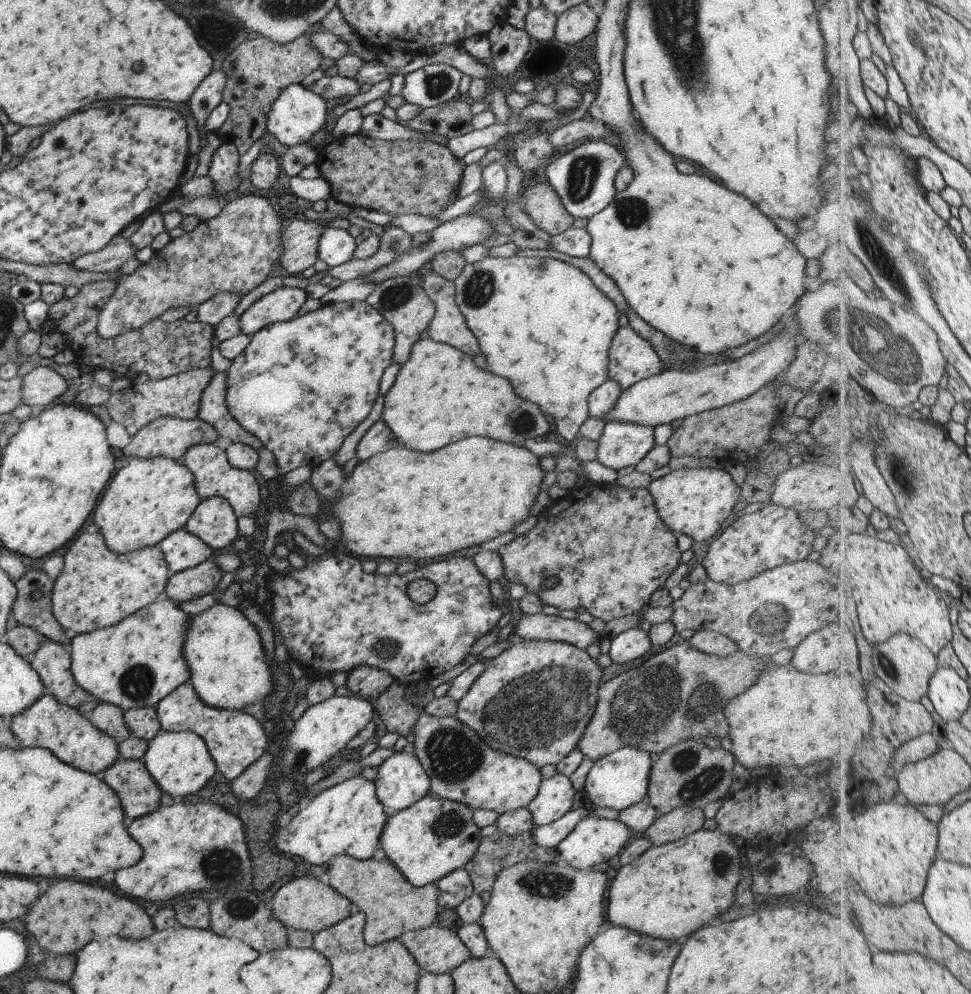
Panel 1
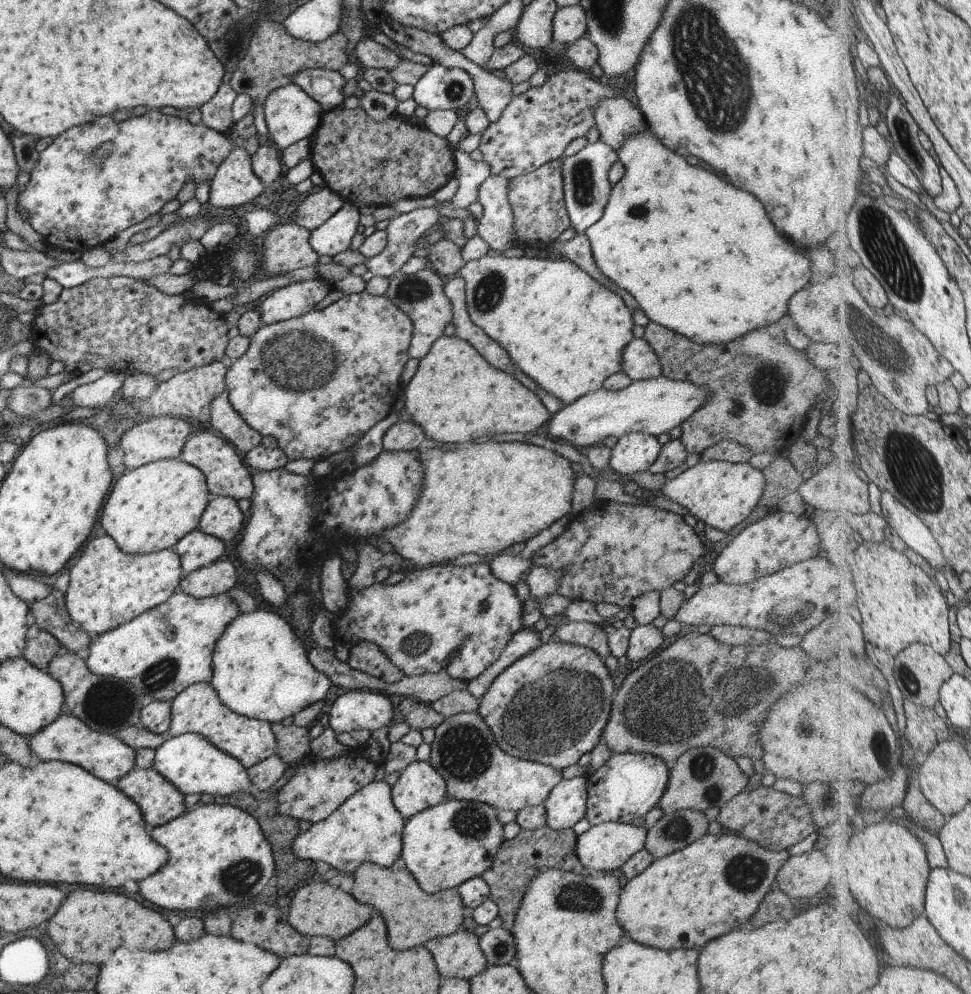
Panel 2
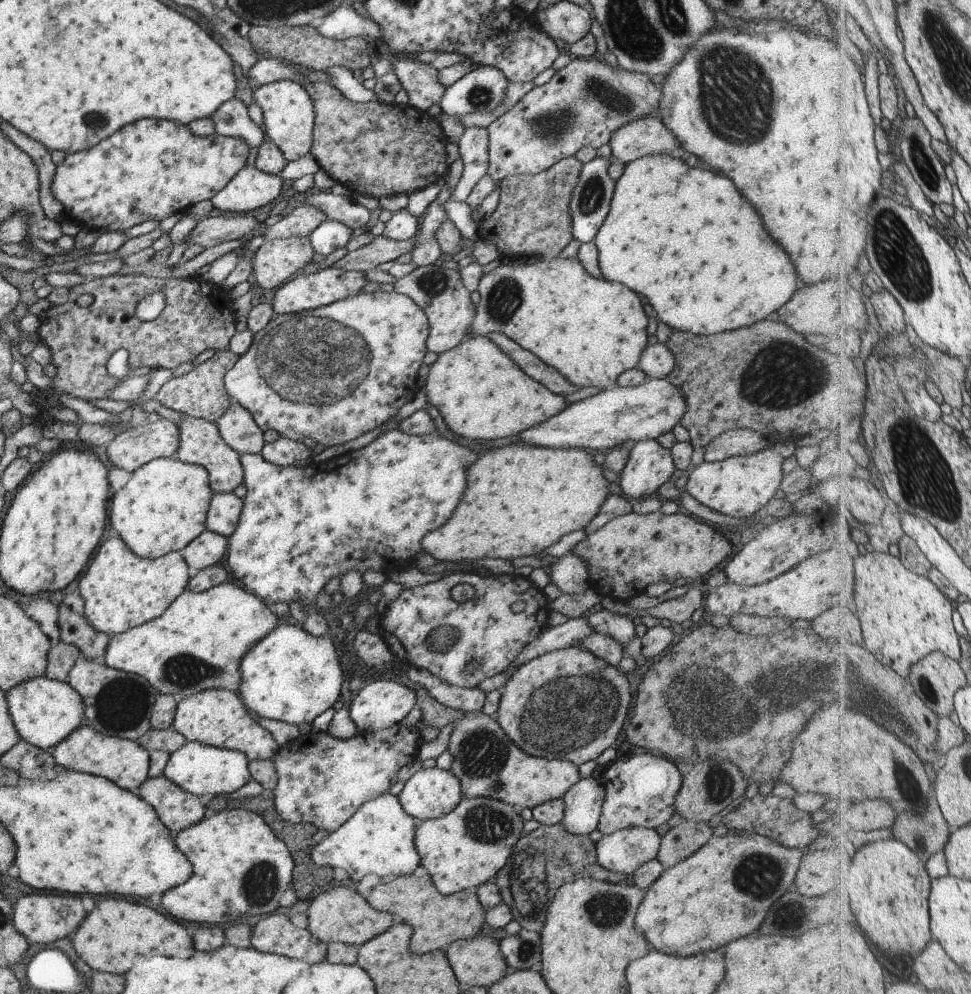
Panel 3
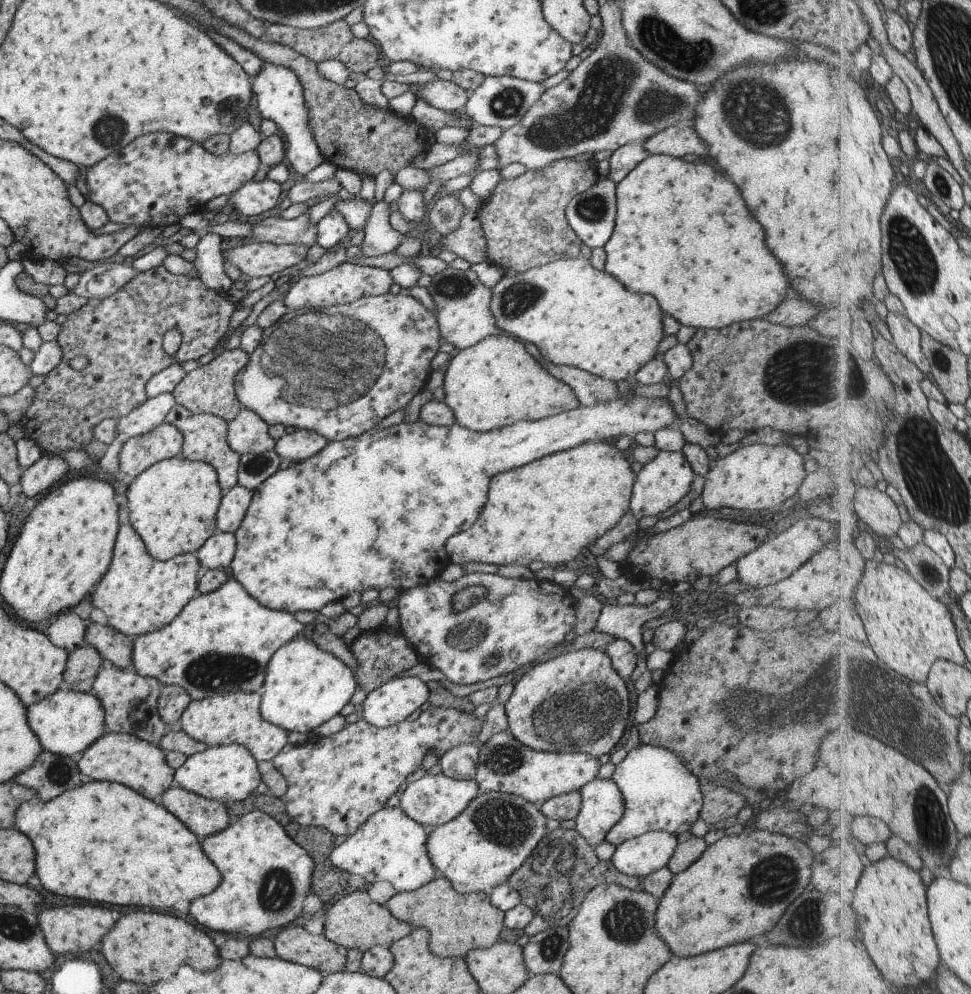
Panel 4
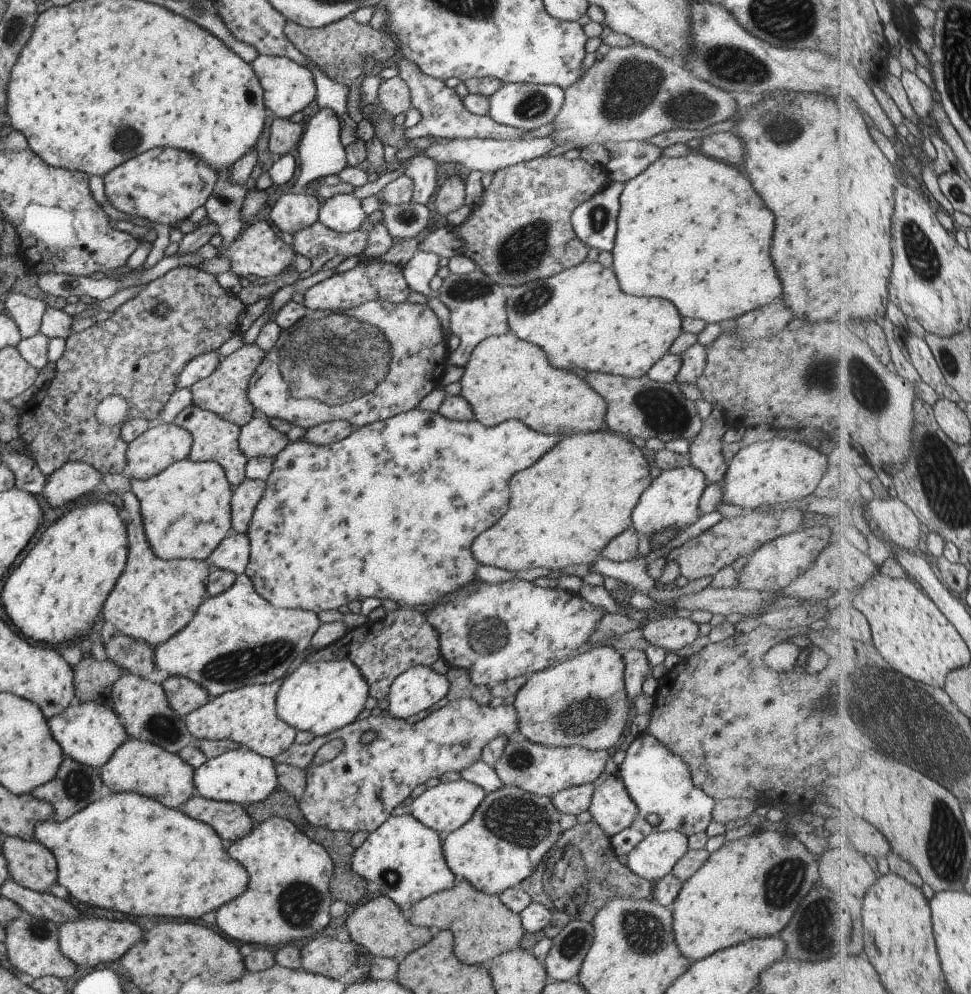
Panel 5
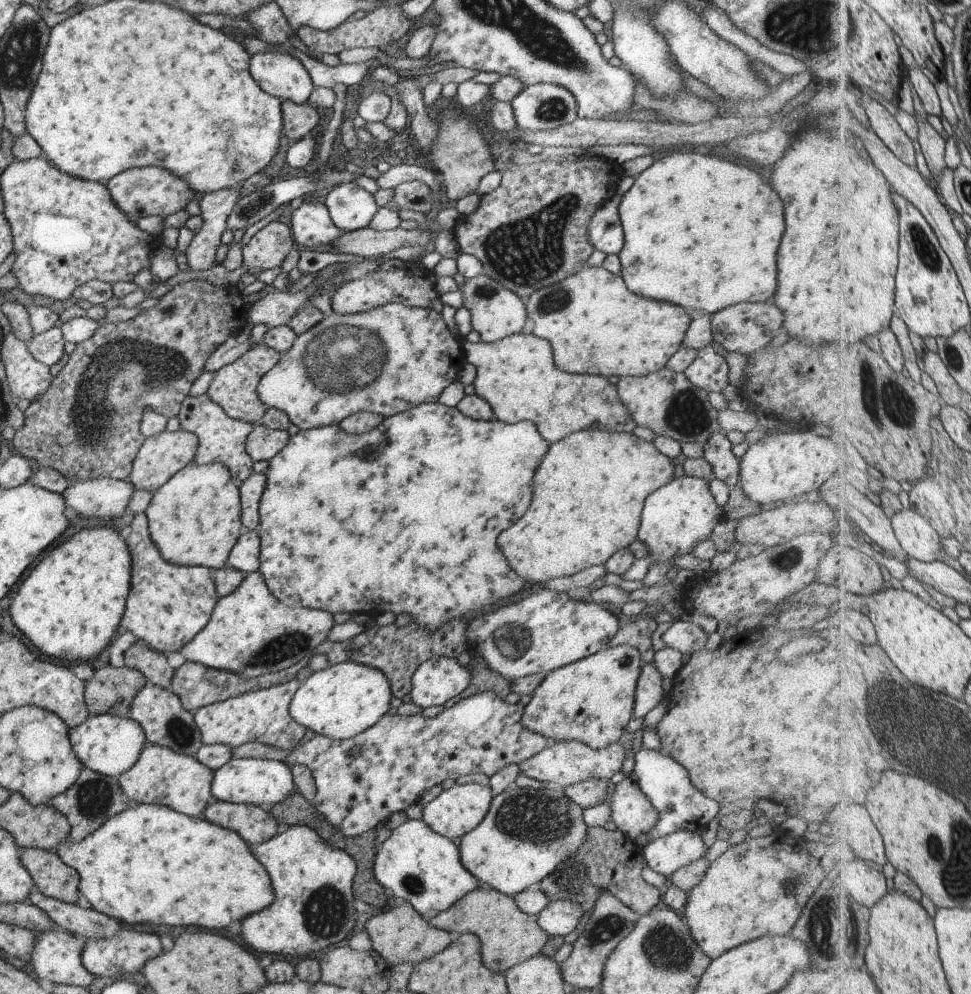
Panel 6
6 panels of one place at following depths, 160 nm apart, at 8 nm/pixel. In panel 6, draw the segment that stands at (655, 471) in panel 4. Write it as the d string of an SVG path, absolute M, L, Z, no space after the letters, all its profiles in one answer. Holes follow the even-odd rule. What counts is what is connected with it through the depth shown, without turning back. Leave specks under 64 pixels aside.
M697 477L674 478L660 486L645 498L636 538L645 545L647 555L635 561L620 577L625 580L641 580L649 565L679 558L693 550L693 546L711 536L711 530L724 519L725 514L711 496L708 482Z

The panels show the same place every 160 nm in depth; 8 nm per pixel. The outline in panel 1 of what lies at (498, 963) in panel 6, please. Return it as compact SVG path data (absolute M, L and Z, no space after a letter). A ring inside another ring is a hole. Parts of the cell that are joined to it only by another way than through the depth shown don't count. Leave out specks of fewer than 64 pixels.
M333 856L327 862L328 885L345 900L351 902L355 911L361 911L365 918L363 942L368 947L376 946L385 940L399 939L403 932L427 928L439 910L437 888L434 884L411 886L399 870L387 859L355 859L351 856Z

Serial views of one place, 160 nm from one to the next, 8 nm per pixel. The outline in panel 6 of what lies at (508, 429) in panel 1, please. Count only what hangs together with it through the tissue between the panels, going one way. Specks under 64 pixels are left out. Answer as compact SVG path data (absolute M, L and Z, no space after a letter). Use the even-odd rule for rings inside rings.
M515 333L492 343L461 344L466 362L475 366L474 393L489 403L494 418L513 424L529 420L549 444L585 429L631 433L636 424L628 408L618 400L617 389L603 376L567 374L553 366L551 346L532 334Z

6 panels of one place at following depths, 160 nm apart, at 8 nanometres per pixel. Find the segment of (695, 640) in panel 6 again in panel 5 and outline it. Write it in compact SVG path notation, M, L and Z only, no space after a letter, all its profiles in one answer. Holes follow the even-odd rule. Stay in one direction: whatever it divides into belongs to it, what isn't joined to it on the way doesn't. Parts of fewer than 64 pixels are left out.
M671 614L664 616L652 616L652 620L643 622L638 627L643 640L649 645L660 646L667 652L679 650L687 644L691 644L697 634L697 624L689 617L674 617Z

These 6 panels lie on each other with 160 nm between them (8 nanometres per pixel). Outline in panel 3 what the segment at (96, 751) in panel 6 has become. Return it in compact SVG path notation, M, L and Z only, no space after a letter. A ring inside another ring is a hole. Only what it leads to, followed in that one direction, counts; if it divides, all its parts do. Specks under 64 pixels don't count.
M35 677L5 693L7 708L18 735L40 749L51 749L83 725L84 702L67 682Z

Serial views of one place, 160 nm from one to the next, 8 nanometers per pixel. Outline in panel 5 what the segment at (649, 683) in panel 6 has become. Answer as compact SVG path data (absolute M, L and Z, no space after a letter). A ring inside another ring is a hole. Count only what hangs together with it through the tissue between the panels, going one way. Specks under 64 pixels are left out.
M628 649L621 652L624 662L624 689L629 700L635 700L641 694L641 684L649 672L650 664L643 651Z

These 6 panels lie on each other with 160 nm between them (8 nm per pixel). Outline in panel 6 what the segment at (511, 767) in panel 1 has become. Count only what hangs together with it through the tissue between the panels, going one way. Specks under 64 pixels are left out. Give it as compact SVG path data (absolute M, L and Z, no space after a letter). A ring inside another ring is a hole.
M579 741L549 742L535 756L518 764L515 768L520 774L534 778L535 780L550 782L553 787L563 789L588 778L607 779L619 771L623 760L627 758L625 748L618 743L609 743L600 749L592 749L590 746Z

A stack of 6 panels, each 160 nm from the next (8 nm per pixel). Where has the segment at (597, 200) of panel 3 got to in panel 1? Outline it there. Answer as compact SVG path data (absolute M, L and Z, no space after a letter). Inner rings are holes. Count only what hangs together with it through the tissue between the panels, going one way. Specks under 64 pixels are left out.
M586 139L575 146L558 151L545 165L549 188L557 194L563 209L573 218L591 218L613 200L613 182L617 172L627 165L627 158L612 140Z

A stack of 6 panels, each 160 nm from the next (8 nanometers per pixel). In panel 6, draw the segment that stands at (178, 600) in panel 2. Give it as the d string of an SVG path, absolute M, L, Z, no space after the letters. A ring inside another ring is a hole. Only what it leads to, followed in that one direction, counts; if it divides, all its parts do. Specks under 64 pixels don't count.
M253 571L249 573L249 576L245 576L241 586L233 594L219 598L207 624L177 653L184 656L186 661L197 661L209 668L236 672L240 678L258 677L260 674L289 668L303 657L311 657L315 647L326 639L329 629L335 624L332 615L323 610L297 608L283 604L273 598L273 594L267 590L263 576Z

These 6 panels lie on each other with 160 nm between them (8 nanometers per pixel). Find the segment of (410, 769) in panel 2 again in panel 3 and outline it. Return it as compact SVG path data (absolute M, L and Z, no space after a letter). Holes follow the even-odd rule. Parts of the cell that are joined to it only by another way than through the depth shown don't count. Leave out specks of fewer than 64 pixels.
M436 767L415 772L396 797L403 812L416 823L445 816L463 798L455 776Z

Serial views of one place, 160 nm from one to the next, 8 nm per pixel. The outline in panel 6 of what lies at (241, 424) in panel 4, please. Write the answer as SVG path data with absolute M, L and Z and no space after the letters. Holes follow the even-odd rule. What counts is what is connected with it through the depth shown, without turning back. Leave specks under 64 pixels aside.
M260 423L255 424L245 439L245 450L253 462L268 461L287 444L289 437L286 430L269 430Z

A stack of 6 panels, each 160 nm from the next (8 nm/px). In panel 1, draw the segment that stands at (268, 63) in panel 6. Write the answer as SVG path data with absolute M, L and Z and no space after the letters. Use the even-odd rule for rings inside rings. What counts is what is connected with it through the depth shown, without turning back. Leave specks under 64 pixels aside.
M297 85L287 86L269 108L265 116L266 133L285 147L307 144L317 130L321 130L329 122L325 100L312 91Z

